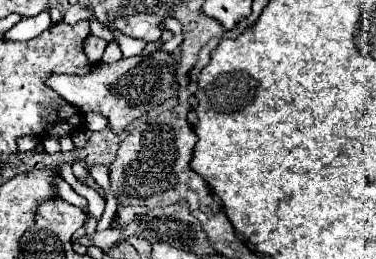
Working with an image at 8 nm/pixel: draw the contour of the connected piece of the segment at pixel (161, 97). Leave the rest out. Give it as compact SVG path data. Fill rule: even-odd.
M155 51L147 57L135 55L119 59L115 63L101 63L89 75L49 75L47 87L51 87L61 99L73 103L79 111L97 111L109 119L113 133L123 133L133 119L155 109L173 95L175 87L175 59L173 55Z

